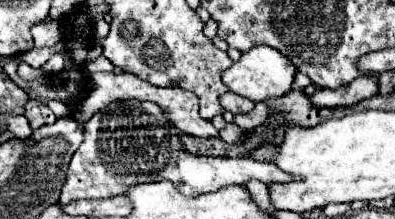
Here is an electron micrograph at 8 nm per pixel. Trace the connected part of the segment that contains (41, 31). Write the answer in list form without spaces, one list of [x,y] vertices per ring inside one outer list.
[[[50,19],[48,23],[40,23],[32,29],[32,37],[36,47],[54,47],[62,39],[62,29],[60,21]]]

